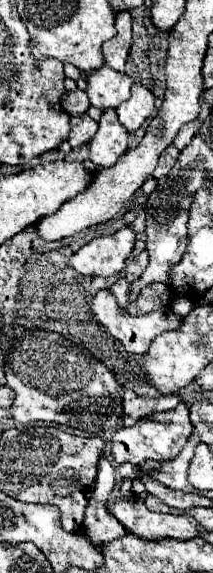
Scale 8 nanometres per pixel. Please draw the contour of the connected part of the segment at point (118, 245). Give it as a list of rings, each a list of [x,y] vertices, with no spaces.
[[[122,227],[114,235],[98,237],[86,243],[70,259],[72,267],[82,275],[102,275],[110,277],[126,267],[126,259],[136,243],[136,233],[132,227]]]

